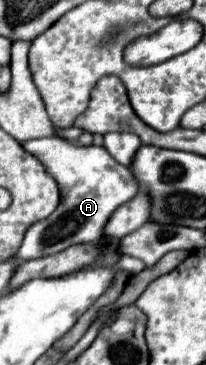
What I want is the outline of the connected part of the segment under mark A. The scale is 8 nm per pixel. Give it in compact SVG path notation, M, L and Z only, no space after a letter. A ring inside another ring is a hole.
M64 138L26 140L20 144L26 152L36 156L60 186L62 200L58 208L38 224L32 224L16 254L18 260L34 260L62 252L72 244L88 244L104 238L104 224L114 210L138 194L138 182L130 168L118 164L102 146L80 146Z

